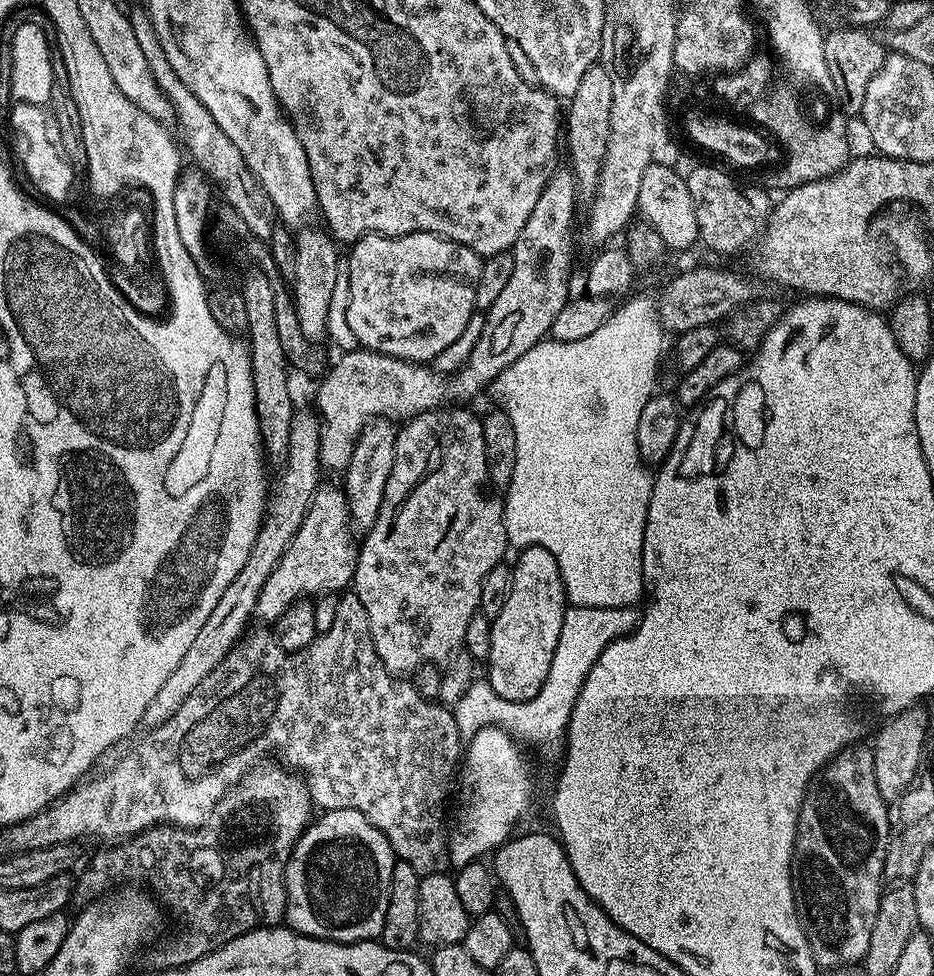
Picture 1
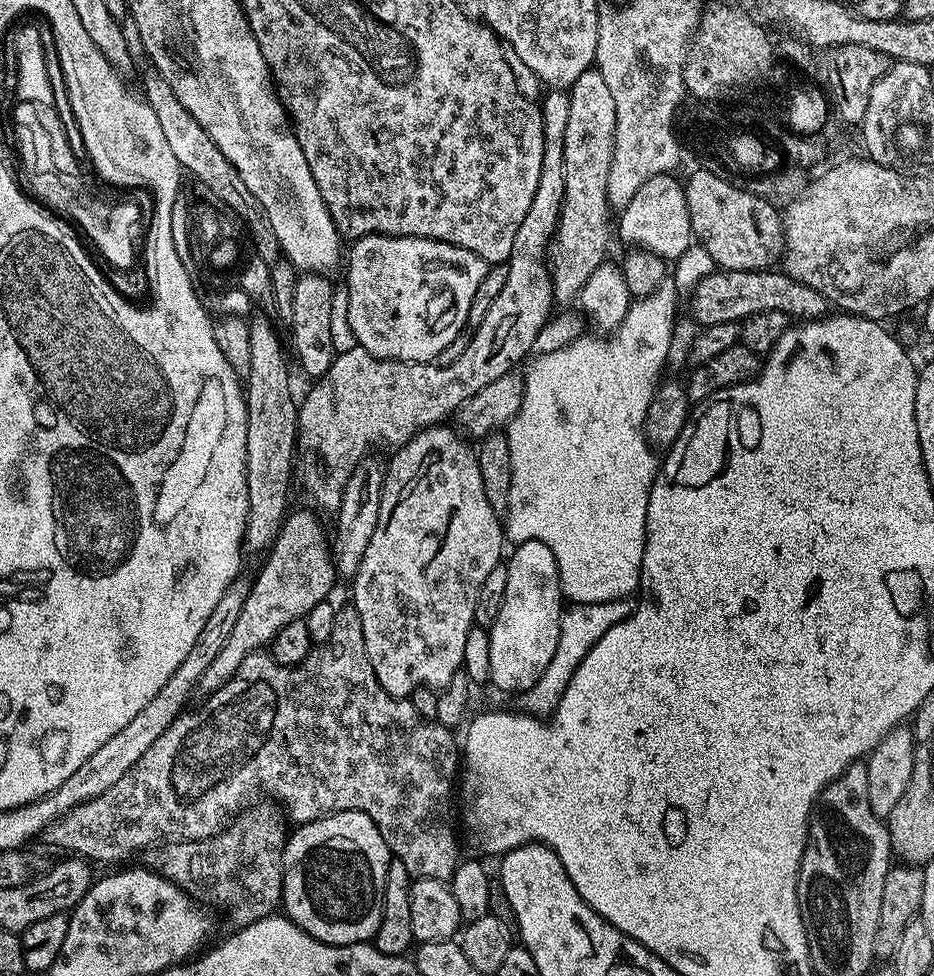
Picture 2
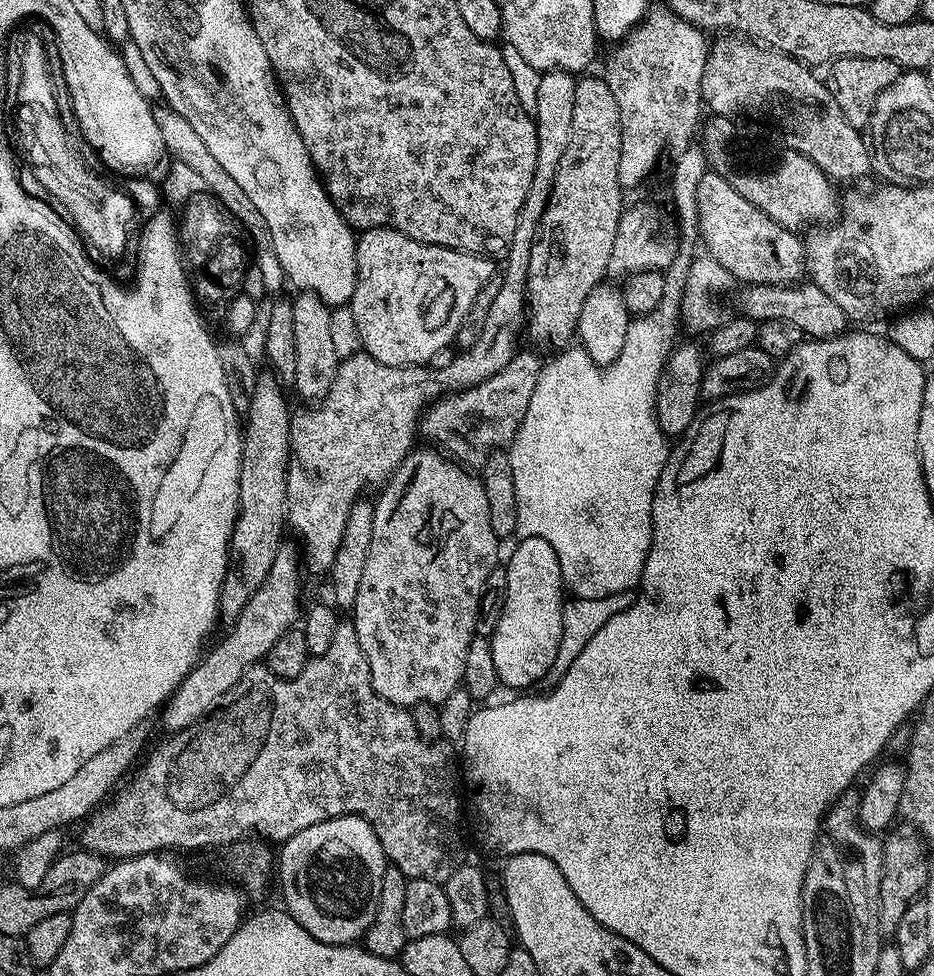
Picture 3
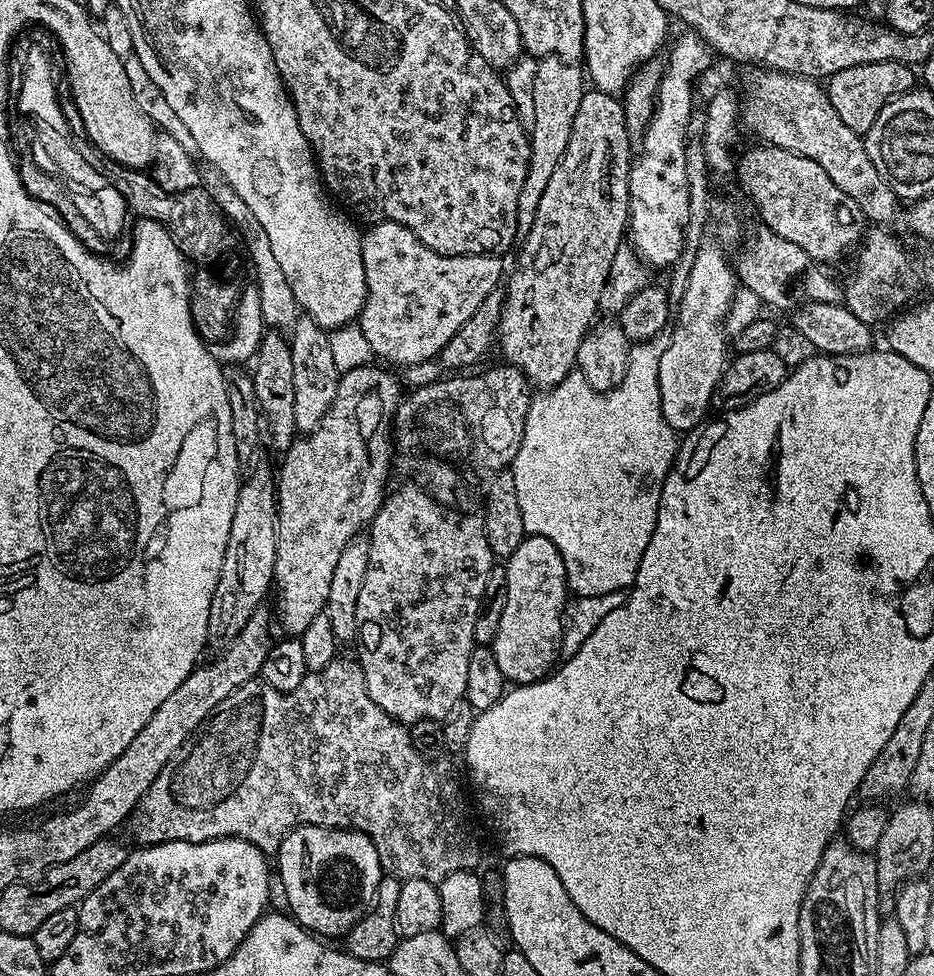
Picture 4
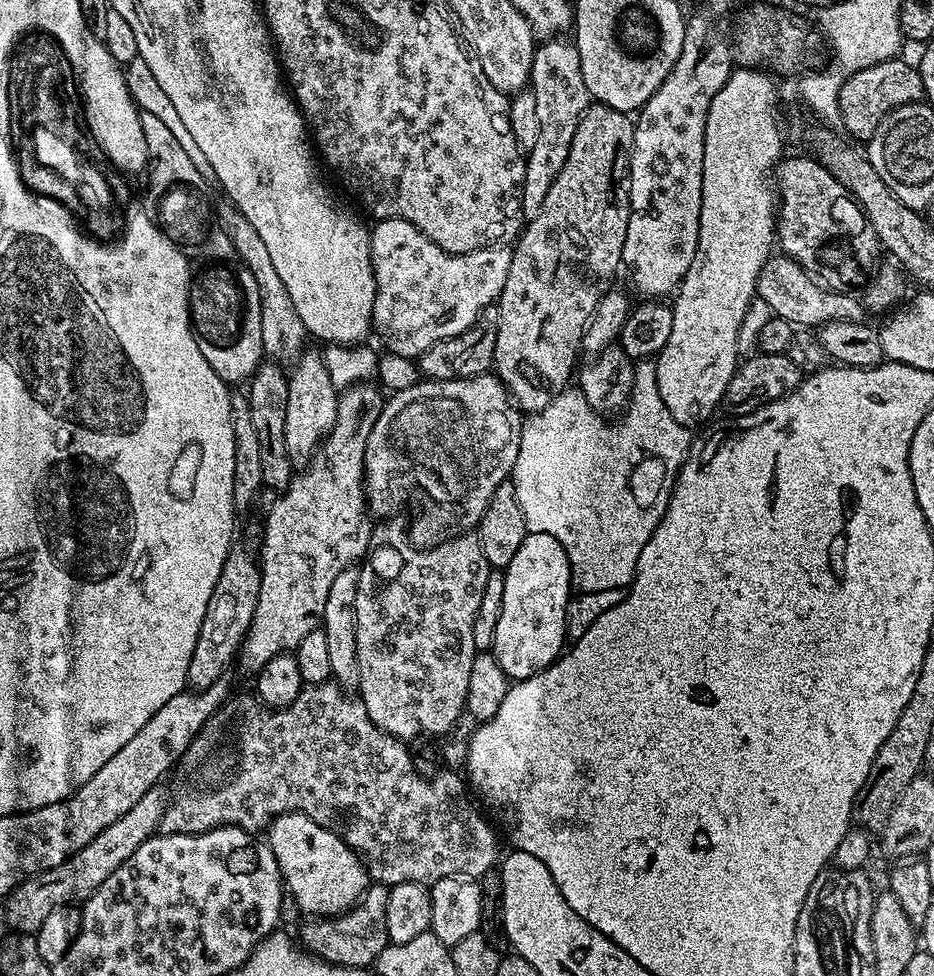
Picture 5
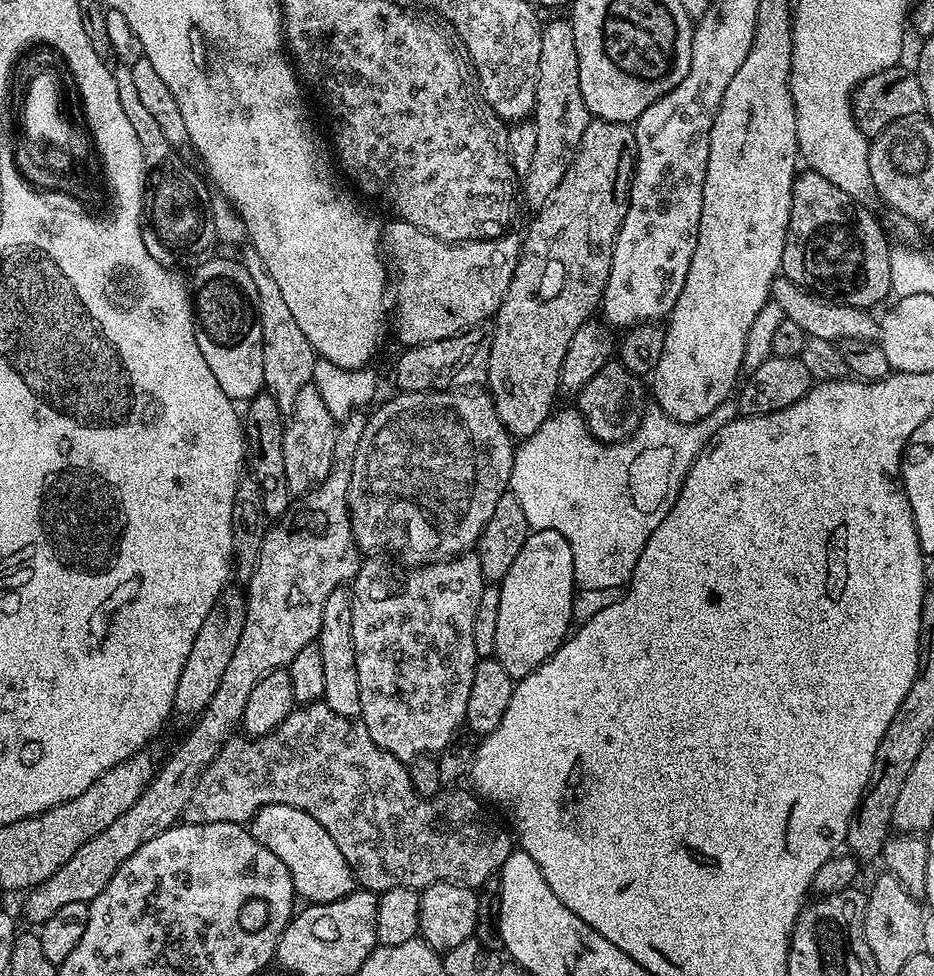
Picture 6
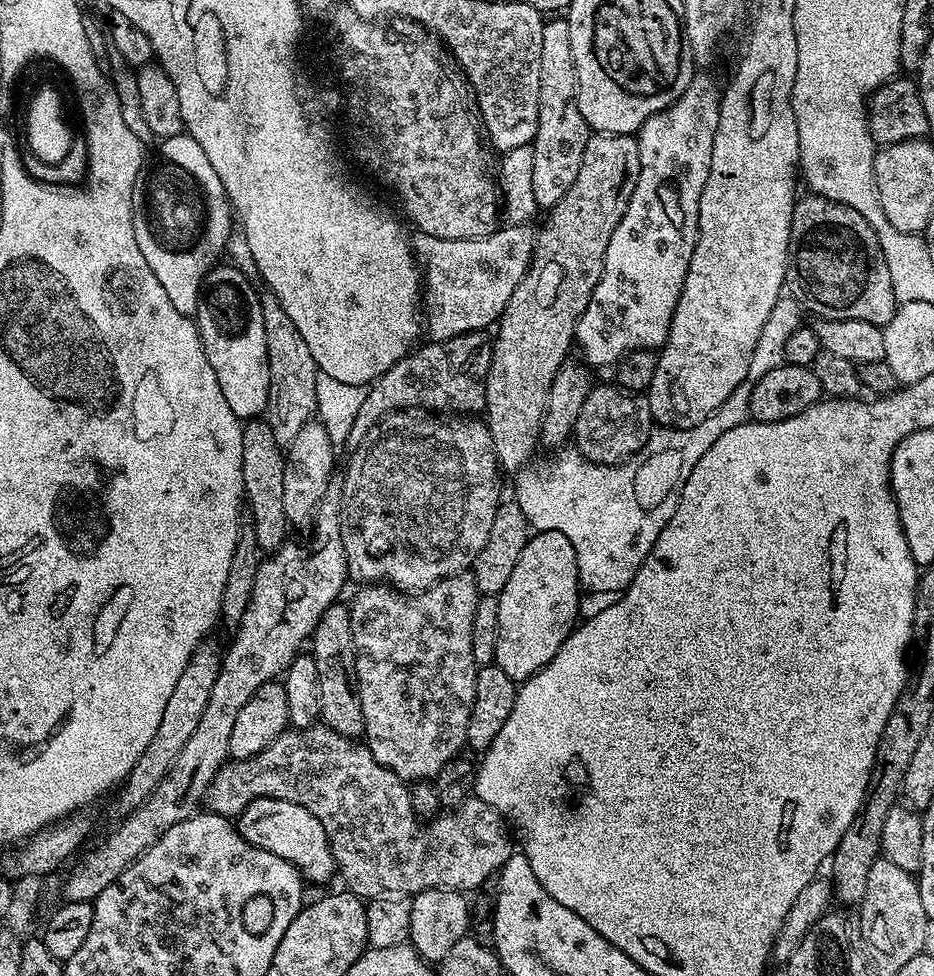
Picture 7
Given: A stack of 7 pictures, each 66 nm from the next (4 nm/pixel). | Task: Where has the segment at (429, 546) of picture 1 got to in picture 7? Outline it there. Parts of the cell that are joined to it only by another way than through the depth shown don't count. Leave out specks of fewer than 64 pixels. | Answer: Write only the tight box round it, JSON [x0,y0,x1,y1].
[350,571,480,782]

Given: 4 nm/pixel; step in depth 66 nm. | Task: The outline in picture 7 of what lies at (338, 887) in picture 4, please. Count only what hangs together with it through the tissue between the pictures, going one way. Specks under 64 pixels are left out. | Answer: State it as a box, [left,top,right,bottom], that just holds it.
[234,798,337,885]

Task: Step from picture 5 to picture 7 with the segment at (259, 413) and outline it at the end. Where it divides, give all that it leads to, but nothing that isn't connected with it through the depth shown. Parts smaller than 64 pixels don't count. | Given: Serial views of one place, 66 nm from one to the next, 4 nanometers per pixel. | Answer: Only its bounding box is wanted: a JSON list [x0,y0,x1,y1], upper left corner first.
[242,418,290,554]

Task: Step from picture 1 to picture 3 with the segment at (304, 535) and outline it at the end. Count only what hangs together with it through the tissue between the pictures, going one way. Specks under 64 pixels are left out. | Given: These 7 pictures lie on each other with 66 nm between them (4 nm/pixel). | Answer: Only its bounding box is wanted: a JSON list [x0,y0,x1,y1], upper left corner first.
[163,546,302,733]

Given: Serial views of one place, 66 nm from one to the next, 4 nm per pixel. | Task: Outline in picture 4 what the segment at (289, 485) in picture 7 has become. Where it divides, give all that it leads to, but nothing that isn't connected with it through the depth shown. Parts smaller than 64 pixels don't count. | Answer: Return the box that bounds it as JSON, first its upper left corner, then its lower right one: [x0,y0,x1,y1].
[288,315,342,434]

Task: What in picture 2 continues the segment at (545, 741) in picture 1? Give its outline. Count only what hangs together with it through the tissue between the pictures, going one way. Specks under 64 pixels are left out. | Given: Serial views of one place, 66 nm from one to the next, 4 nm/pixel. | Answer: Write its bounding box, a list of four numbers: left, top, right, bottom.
[523,598,637,714]

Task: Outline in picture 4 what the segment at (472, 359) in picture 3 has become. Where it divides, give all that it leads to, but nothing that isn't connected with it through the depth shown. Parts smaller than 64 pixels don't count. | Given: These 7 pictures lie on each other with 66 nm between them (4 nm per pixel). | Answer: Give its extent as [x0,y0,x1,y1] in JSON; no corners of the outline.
[272,56,586,638]

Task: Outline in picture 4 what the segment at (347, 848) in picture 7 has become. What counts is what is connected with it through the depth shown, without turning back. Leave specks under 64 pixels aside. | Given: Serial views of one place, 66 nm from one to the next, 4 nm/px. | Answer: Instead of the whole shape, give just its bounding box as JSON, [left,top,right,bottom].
[130,658,480,882]

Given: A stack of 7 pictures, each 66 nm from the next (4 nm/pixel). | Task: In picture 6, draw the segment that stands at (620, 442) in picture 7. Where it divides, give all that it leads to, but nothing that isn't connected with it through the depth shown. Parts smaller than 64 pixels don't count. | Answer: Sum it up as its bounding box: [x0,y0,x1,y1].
[578,362,646,444]

